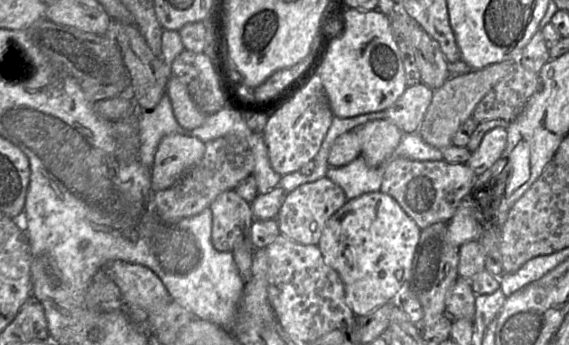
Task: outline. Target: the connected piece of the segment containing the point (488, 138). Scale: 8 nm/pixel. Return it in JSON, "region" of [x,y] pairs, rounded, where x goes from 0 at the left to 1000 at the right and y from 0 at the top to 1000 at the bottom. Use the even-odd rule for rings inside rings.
{"region":[[[868,371],[849,397],[842,426],[828,443],[819,478],[838,510],[859,490],[882,449],[891,417],[888,371]]]}

